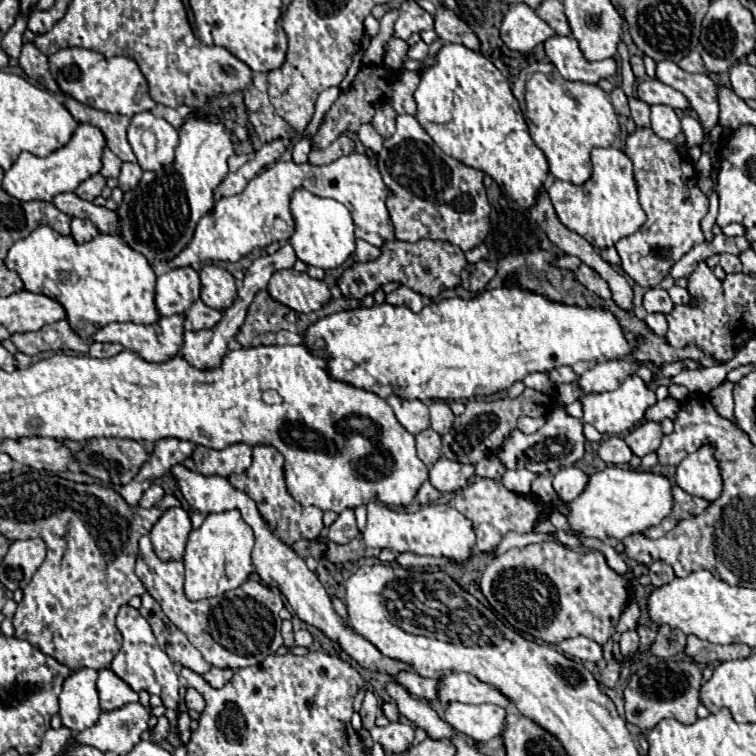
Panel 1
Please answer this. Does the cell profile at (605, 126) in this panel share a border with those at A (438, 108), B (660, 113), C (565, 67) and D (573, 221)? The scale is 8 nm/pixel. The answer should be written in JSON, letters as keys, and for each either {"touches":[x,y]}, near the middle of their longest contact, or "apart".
{"A":{"touches":[532,138]},"B":"apart","C":{"touches":[565,78]},"D":{"touches":[591,167]}}

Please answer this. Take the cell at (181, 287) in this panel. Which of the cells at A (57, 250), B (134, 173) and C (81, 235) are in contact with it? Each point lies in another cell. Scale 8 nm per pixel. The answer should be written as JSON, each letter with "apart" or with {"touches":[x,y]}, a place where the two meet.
{"A":{"touches":[154,296]},"B":"apart","C":"apart"}

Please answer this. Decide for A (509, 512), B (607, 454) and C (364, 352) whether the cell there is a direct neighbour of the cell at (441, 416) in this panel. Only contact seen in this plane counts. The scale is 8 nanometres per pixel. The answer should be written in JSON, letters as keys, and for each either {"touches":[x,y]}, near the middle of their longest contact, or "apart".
{"A":"apart","B":"apart","C":{"touches":[438,399]}}

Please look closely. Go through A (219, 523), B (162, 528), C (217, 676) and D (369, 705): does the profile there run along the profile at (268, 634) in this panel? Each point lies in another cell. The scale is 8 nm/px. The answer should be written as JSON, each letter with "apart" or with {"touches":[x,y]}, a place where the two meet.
{"A":{"touches":[206,597]},"B":{"touches":[158,555]},"C":{"touches":[222,668]},"D":"apart"}

